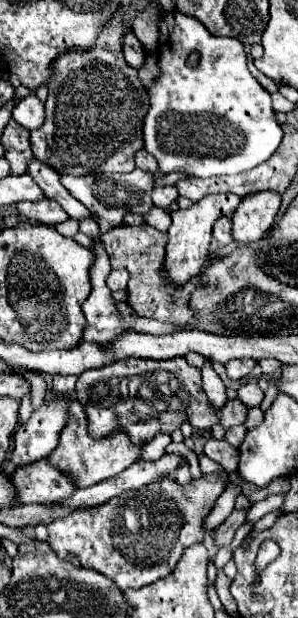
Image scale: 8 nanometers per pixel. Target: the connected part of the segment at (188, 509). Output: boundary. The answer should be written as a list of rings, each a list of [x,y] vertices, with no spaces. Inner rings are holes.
[[[205,474],[201,480],[193,480],[187,486],[179,486],[173,478],[165,478],[159,484],[143,486],[135,492],[123,492],[123,496],[115,496],[109,502],[97,506],[93,512],[73,512],[67,518],[59,518],[47,526],[49,536],[47,544],[55,550],[55,554],[63,560],[67,560],[69,554],[79,556],[81,566],[95,570],[107,578],[111,578],[121,590],[123,588],[143,588],[163,576],[167,576],[181,554],[197,544],[203,542],[203,522],[209,516],[215,500],[225,490],[225,484],[215,474]]]

